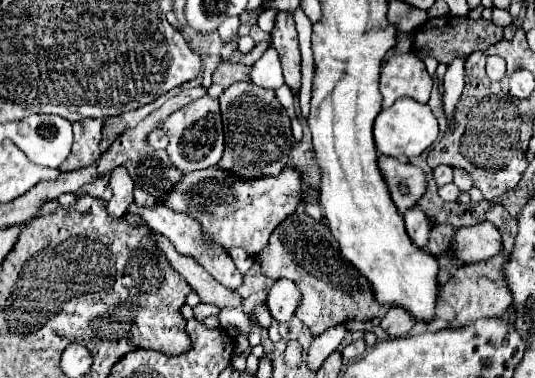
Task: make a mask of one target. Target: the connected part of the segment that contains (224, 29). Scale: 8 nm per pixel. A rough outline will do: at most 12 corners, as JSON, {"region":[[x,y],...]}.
{"region":[[239,16],[219,26],[223,42],[233,40],[241,26]]}

